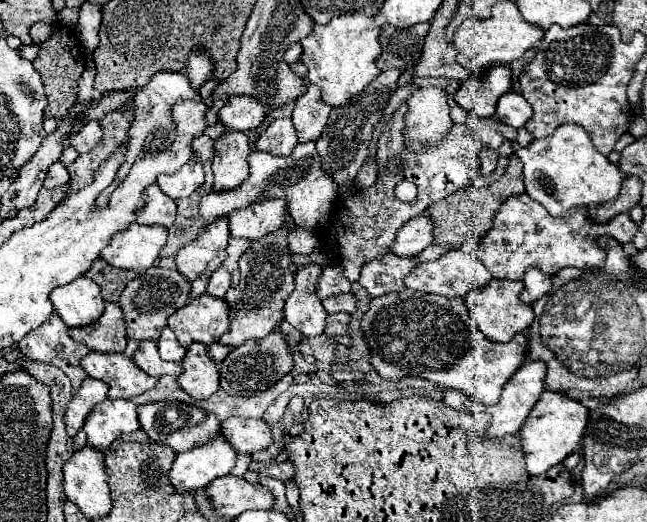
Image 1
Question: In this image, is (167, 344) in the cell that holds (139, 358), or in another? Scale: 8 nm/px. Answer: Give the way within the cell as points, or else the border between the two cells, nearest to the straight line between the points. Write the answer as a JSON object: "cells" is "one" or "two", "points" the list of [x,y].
{"cells":"two","points":[[157,342],[158,353],[164,361],[181,362]]}

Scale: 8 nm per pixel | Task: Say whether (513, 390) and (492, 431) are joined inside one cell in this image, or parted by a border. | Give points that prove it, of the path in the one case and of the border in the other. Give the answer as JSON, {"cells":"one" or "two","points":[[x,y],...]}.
{"cells":"one","points":[[506,411]]}

